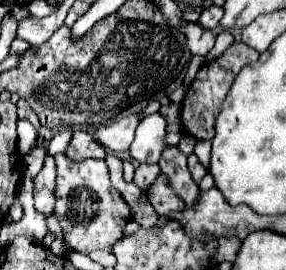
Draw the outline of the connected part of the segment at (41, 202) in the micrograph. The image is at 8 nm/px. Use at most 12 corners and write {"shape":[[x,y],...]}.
{"shape":[[47,155],[33,179],[35,209],[55,213],[55,163]]}

